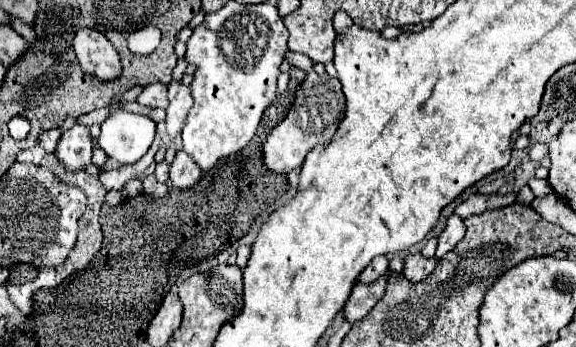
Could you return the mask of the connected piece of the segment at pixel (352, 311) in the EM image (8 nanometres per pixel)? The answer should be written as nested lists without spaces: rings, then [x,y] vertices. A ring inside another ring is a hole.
[[[382,275],[382,279],[378,279],[378,283],[372,285],[358,283],[344,307],[344,319],[350,321],[350,325],[364,319],[378,303],[378,299],[384,297],[384,287],[386,287],[386,275]]]

